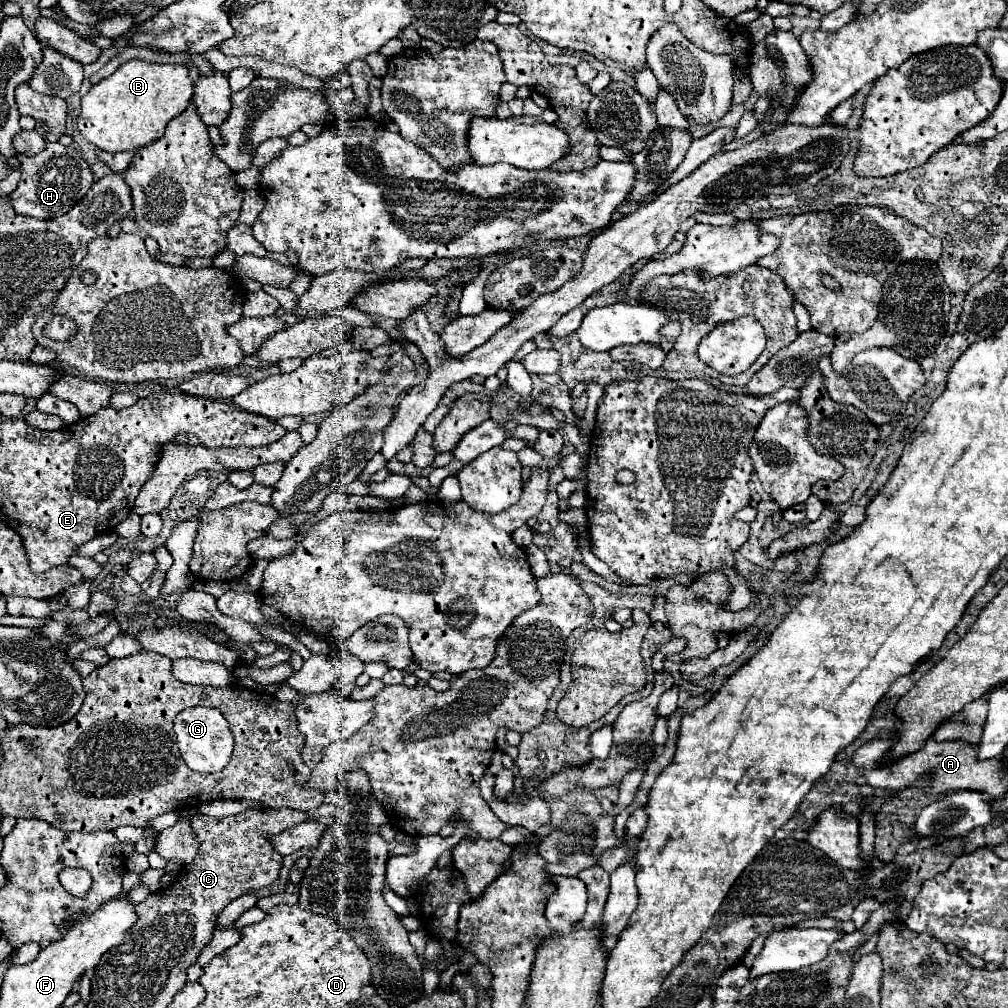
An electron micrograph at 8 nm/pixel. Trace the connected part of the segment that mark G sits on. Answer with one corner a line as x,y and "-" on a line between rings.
191,707
175,717
175,735
183,761
189,769
199,773
221,771
233,753
233,735
229,731
227,719
213,707

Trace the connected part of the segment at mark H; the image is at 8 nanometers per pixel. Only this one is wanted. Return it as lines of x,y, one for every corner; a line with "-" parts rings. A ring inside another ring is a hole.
47,143
47,149
29,157
19,155
21,179
17,189
9,195
9,201
19,215
35,217
35,219
53,219
65,215
73,205
77,205
89,187
93,185
93,175
87,161
75,147
65,147
61,143

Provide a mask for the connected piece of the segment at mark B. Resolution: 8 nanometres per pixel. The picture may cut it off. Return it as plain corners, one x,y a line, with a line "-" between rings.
141,59
127,61
113,75
95,83
81,99
79,131
103,151
135,151
159,139
167,123
181,115
193,95
193,81
185,65
159,65

